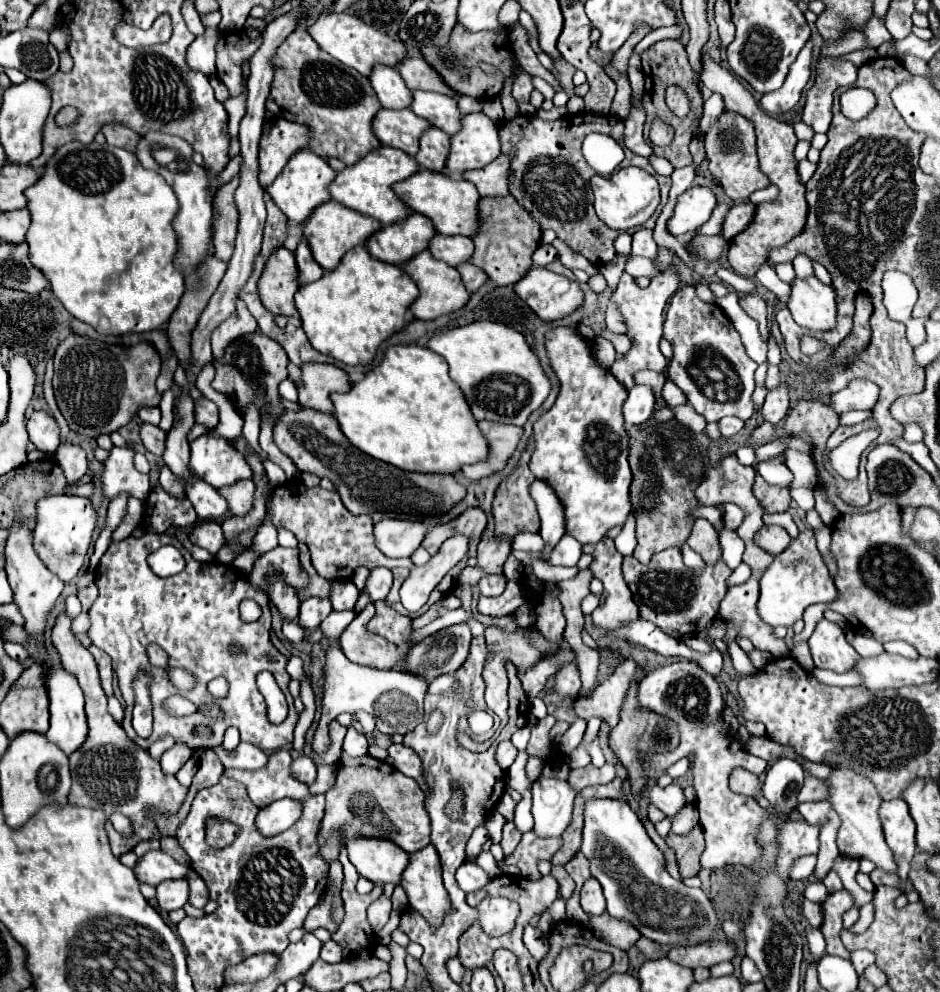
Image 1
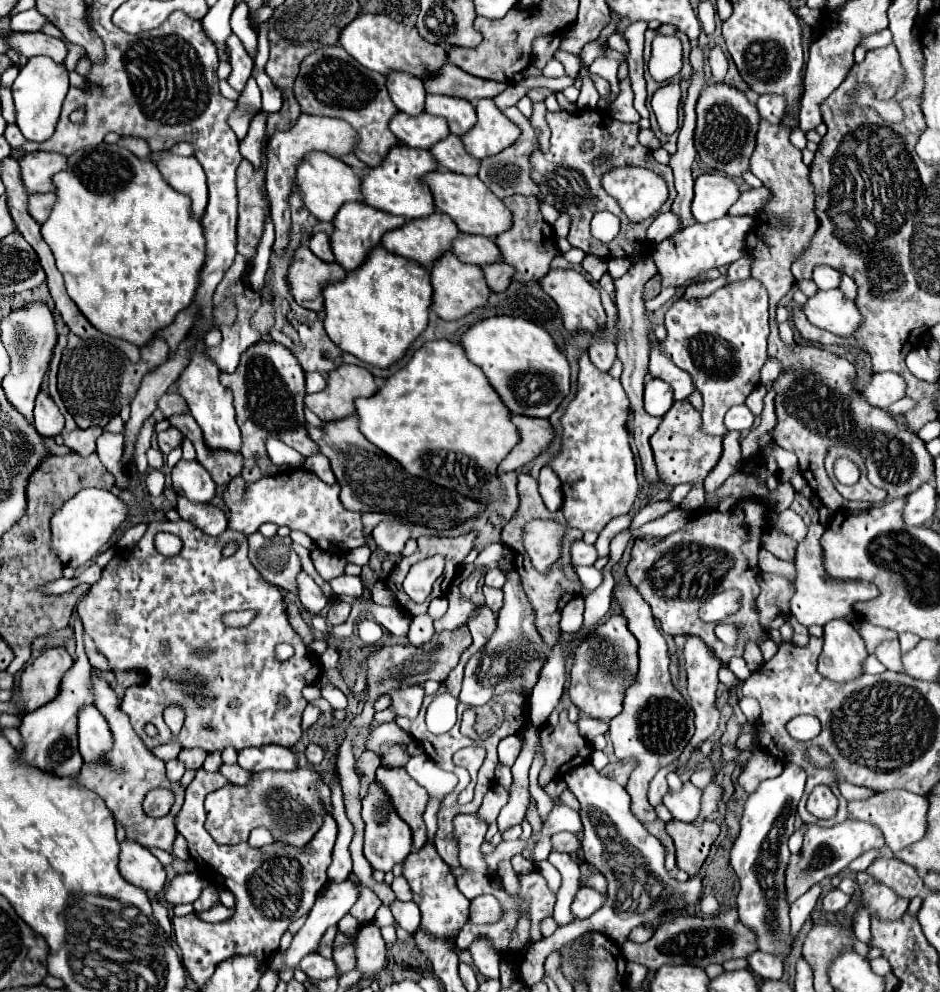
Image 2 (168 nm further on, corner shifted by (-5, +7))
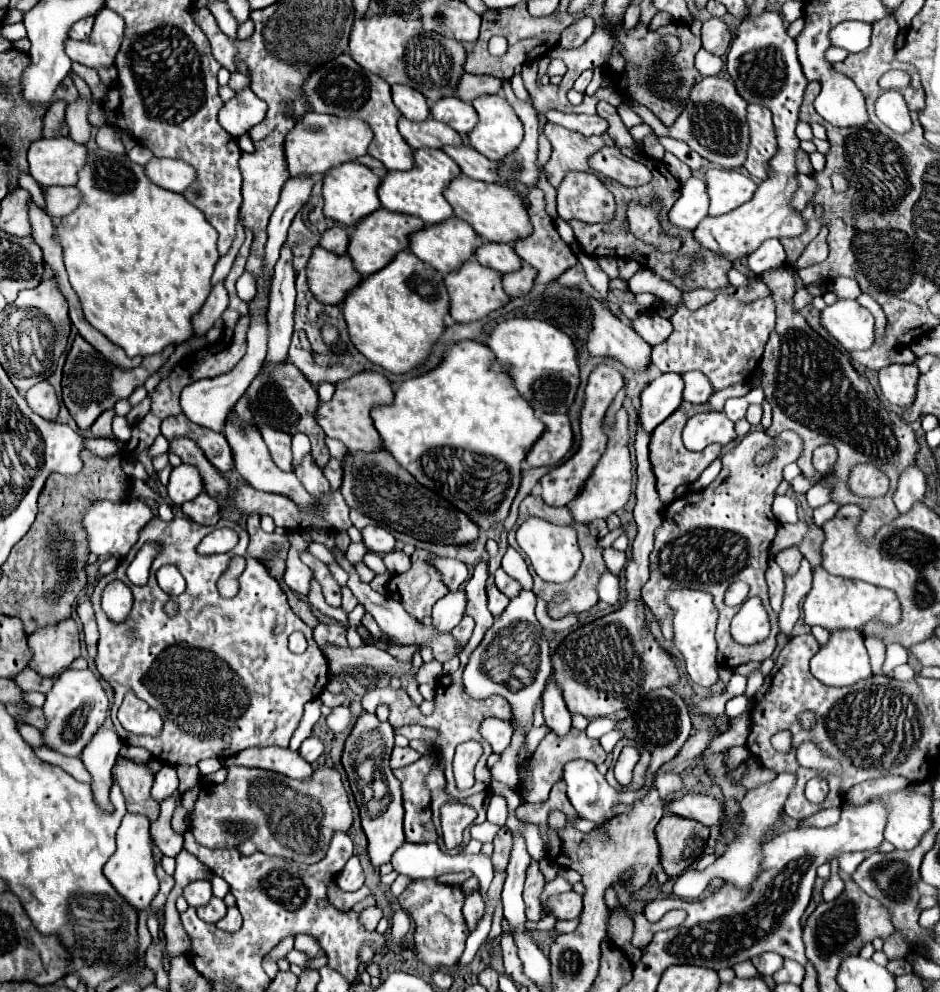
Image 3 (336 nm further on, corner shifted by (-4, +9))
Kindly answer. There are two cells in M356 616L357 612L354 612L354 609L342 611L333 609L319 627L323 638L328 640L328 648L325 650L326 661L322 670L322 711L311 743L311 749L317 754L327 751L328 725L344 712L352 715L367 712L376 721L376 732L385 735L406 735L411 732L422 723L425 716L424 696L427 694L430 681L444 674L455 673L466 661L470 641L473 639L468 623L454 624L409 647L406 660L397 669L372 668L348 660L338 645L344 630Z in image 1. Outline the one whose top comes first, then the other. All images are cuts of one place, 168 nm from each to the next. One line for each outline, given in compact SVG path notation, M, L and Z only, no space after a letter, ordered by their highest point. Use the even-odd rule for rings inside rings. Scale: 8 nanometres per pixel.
M352 610L333 612L320 624L319 629L323 638L328 640L328 648L325 650L324 668L322 670L322 711L318 728L314 733L311 749L317 754L327 751L329 745L328 725L335 721L336 717L344 712L358 714L367 712L376 721L376 732L385 735L394 735L411 732L423 721L424 696L426 696L429 681L411 672L397 669L379 669L354 663L342 653L338 641L344 630L356 619L357 612Z
M466 622L442 628L435 634L427 636L421 642L409 647L406 660L398 668L401 671L417 674L429 682L438 676L455 673L466 661L472 639L473 634Z

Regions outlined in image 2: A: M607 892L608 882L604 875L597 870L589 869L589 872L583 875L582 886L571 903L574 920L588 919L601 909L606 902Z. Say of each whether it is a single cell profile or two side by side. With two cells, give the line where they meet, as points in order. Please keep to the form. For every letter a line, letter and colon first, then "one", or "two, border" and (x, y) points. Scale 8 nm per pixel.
A: two, border (582, 886), (592, 886), (605, 896)

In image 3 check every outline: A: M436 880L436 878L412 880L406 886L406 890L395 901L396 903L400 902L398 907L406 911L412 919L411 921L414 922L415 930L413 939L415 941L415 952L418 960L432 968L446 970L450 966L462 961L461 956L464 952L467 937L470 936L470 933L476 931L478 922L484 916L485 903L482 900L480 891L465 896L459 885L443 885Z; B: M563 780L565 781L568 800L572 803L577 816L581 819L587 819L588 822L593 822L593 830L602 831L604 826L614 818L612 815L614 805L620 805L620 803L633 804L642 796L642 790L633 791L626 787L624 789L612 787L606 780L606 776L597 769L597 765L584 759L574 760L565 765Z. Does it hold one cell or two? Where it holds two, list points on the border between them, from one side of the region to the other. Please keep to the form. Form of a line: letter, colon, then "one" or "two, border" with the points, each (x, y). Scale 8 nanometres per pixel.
A: two, border (465, 896), (462, 905), (462, 916), (470, 932)
B: one

